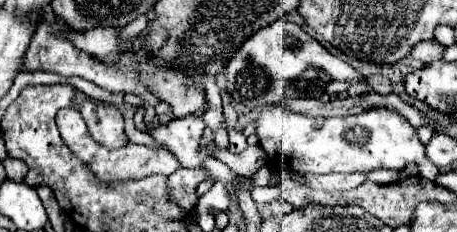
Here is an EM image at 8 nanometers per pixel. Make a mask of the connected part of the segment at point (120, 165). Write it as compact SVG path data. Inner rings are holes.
M61 109L57 113L57 127L61 131L61 137L65 141L65 145L79 157L83 159L89 169L105 183L109 181L117 181L117 179L143 179L143 177L149 177L149 175L155 175L155 173L161 173L161 175L171 175L173 171L177 171L181 165L179 165L179 159L163 145L159 147L147 147L147 145L137 145L137 143L125 143L123 147L119 149L107 149L107 147L101 147L99 143L95 143L91 139L91 135L87 133L87 127L85 127L85 121L83 117L79 115L79 111L75 109Z

